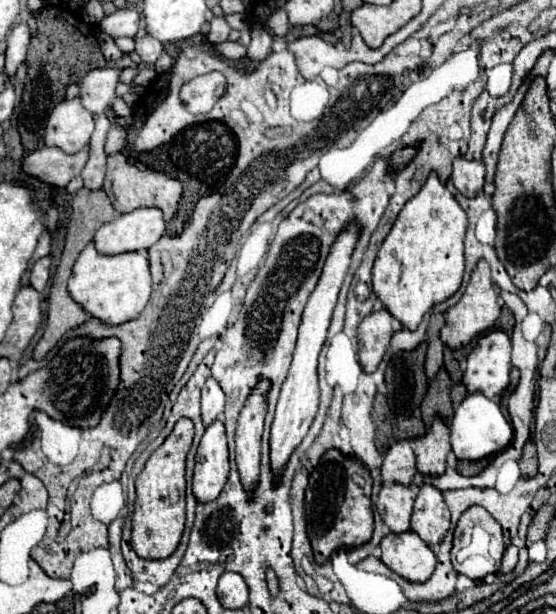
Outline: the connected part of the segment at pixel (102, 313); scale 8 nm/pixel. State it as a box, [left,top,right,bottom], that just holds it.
[67,243,151,325]

